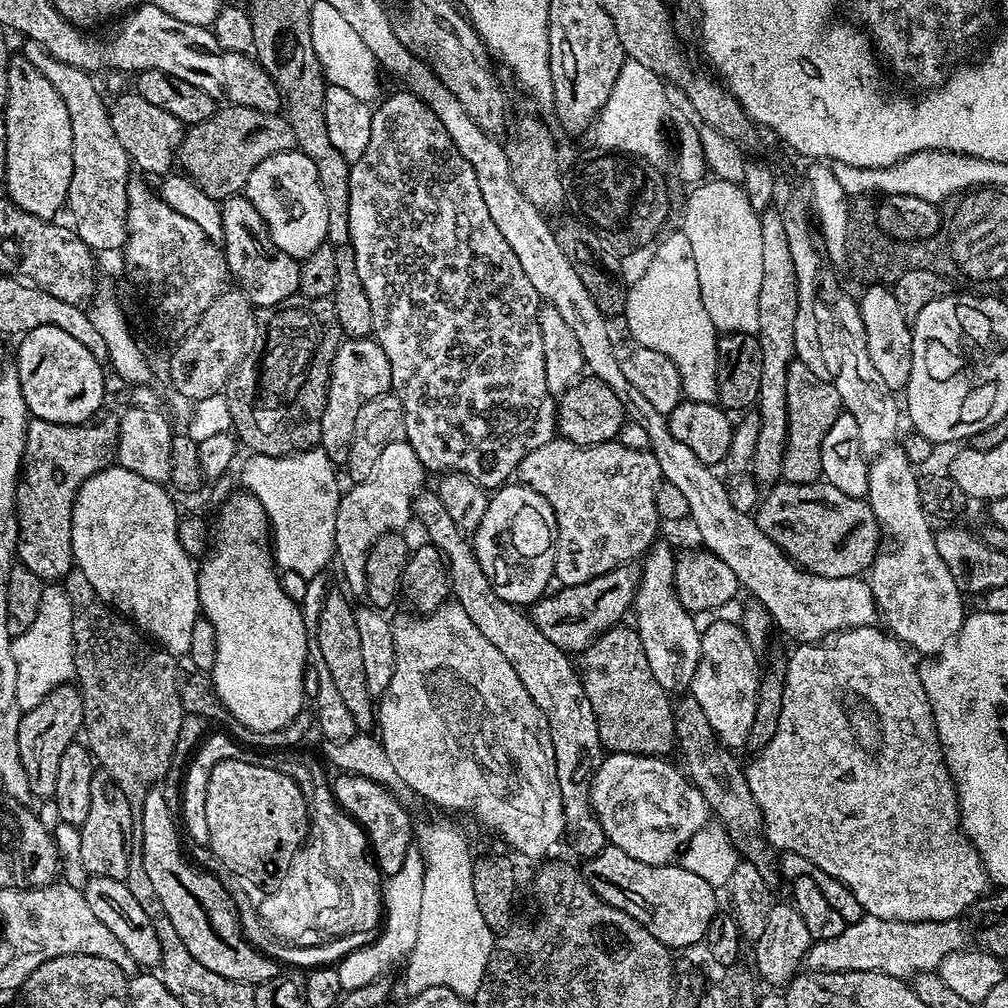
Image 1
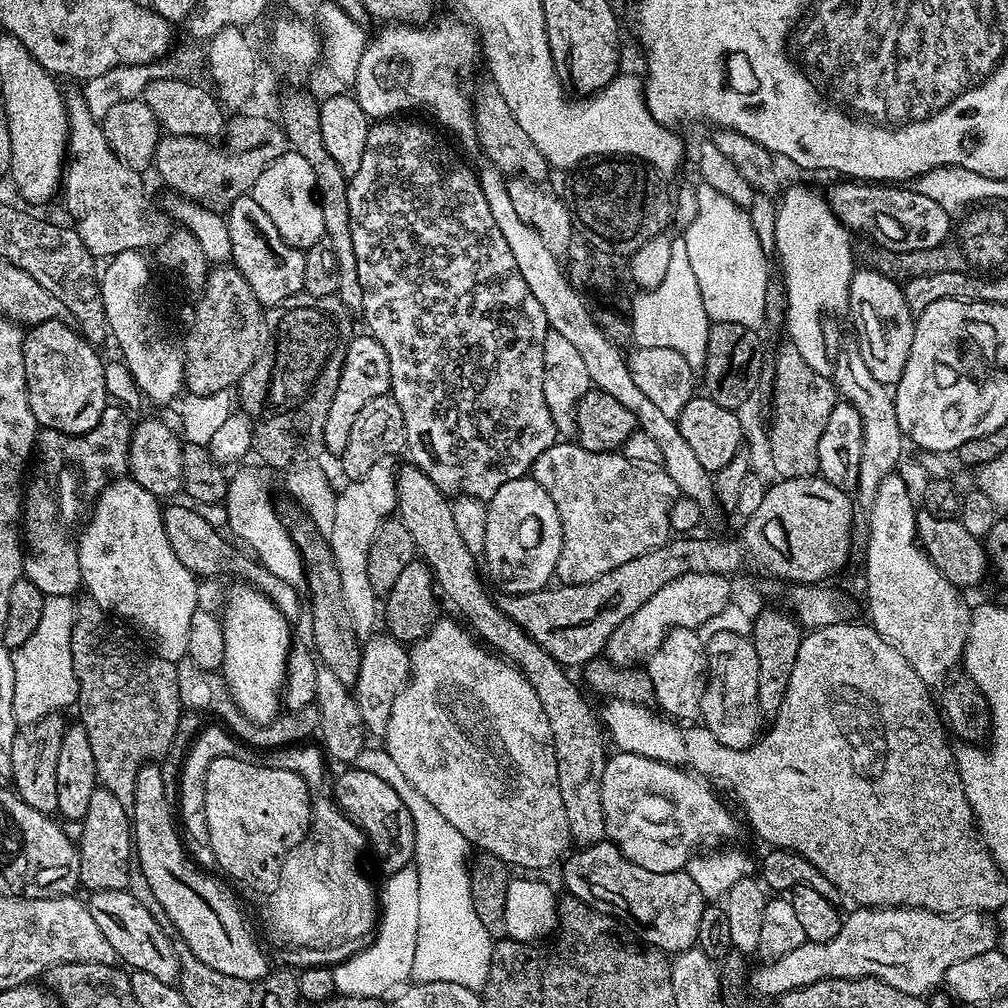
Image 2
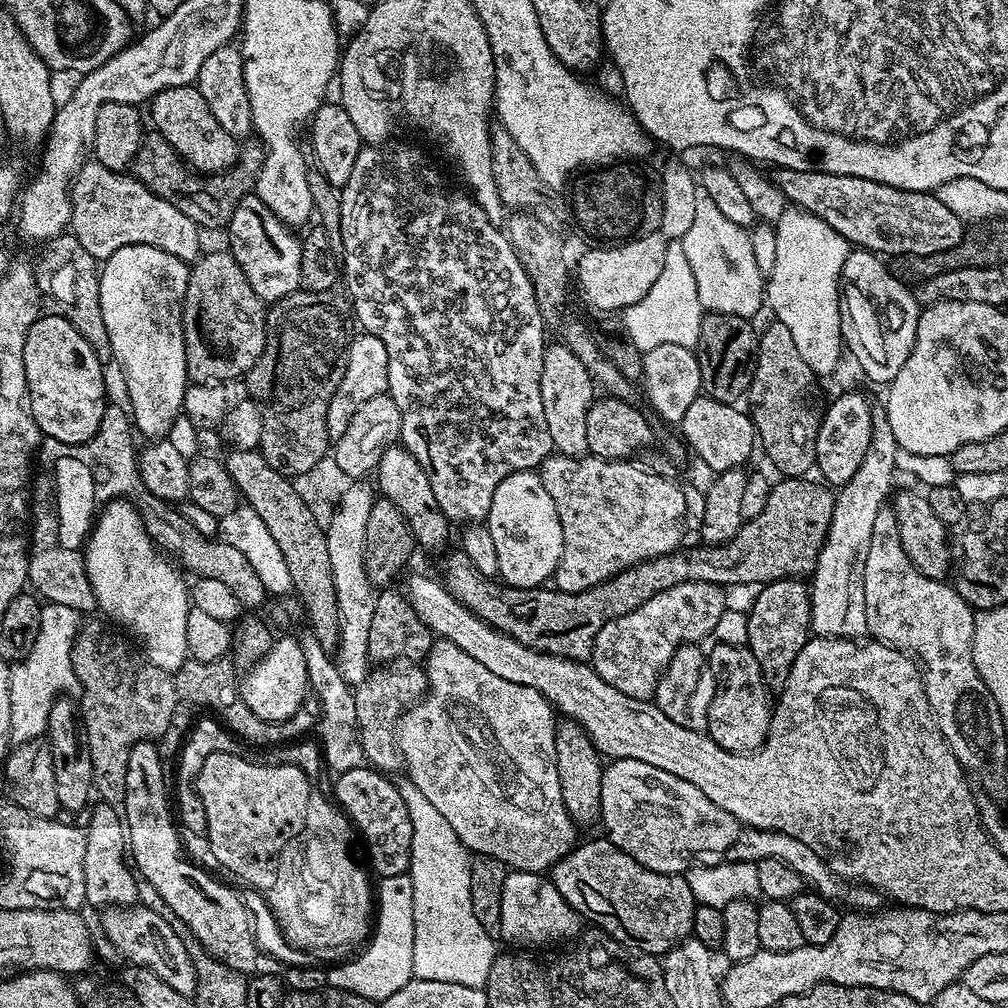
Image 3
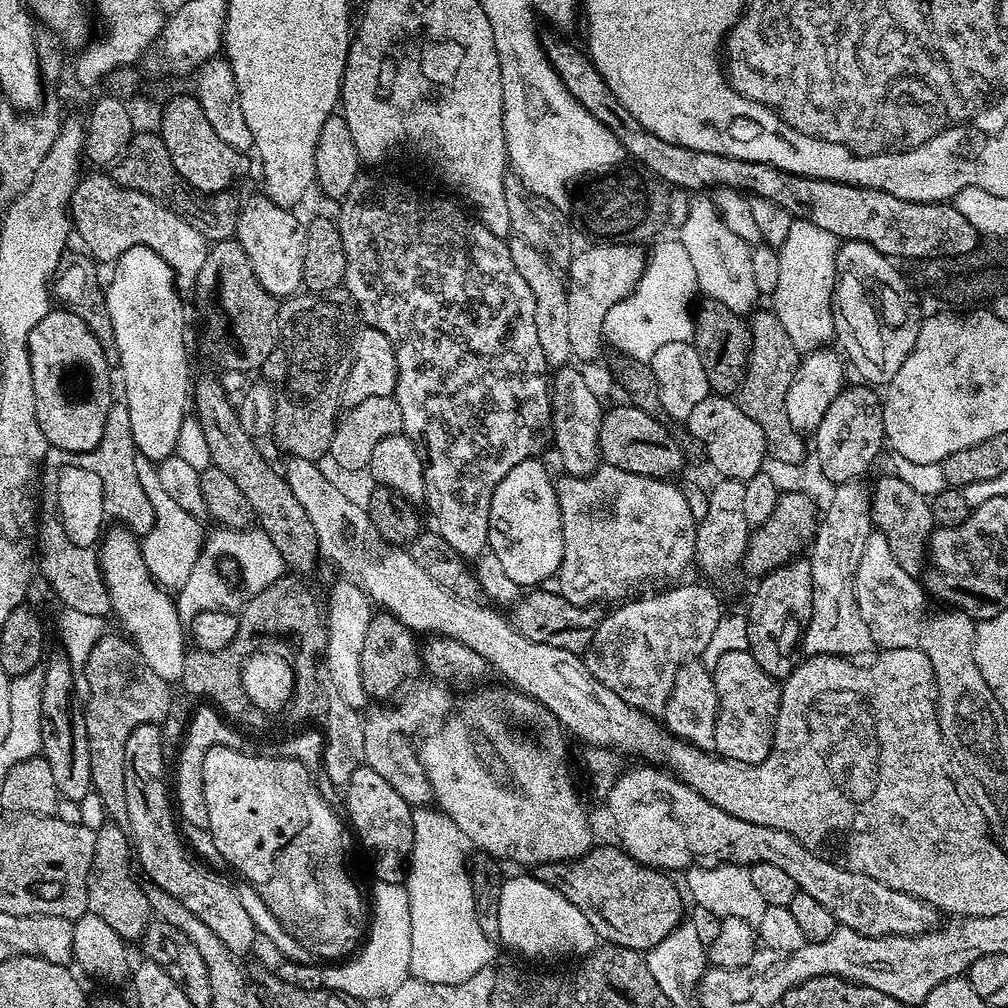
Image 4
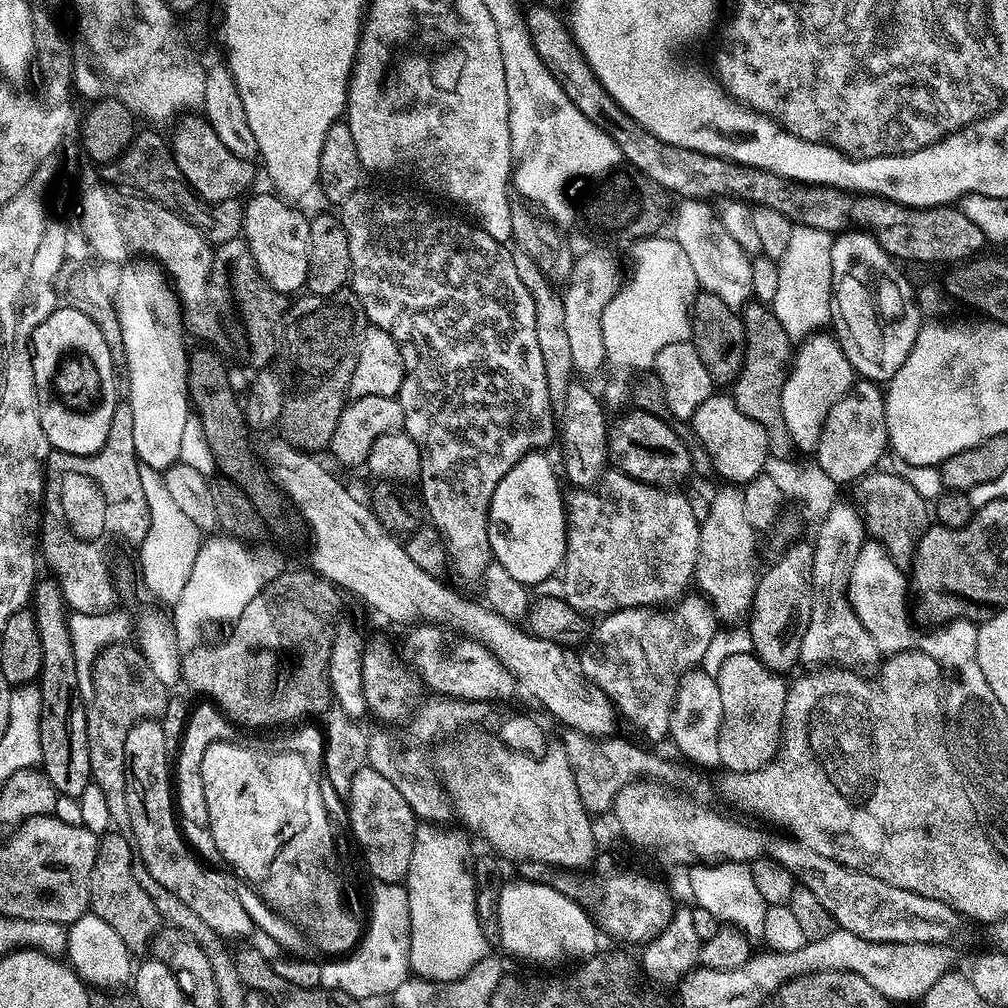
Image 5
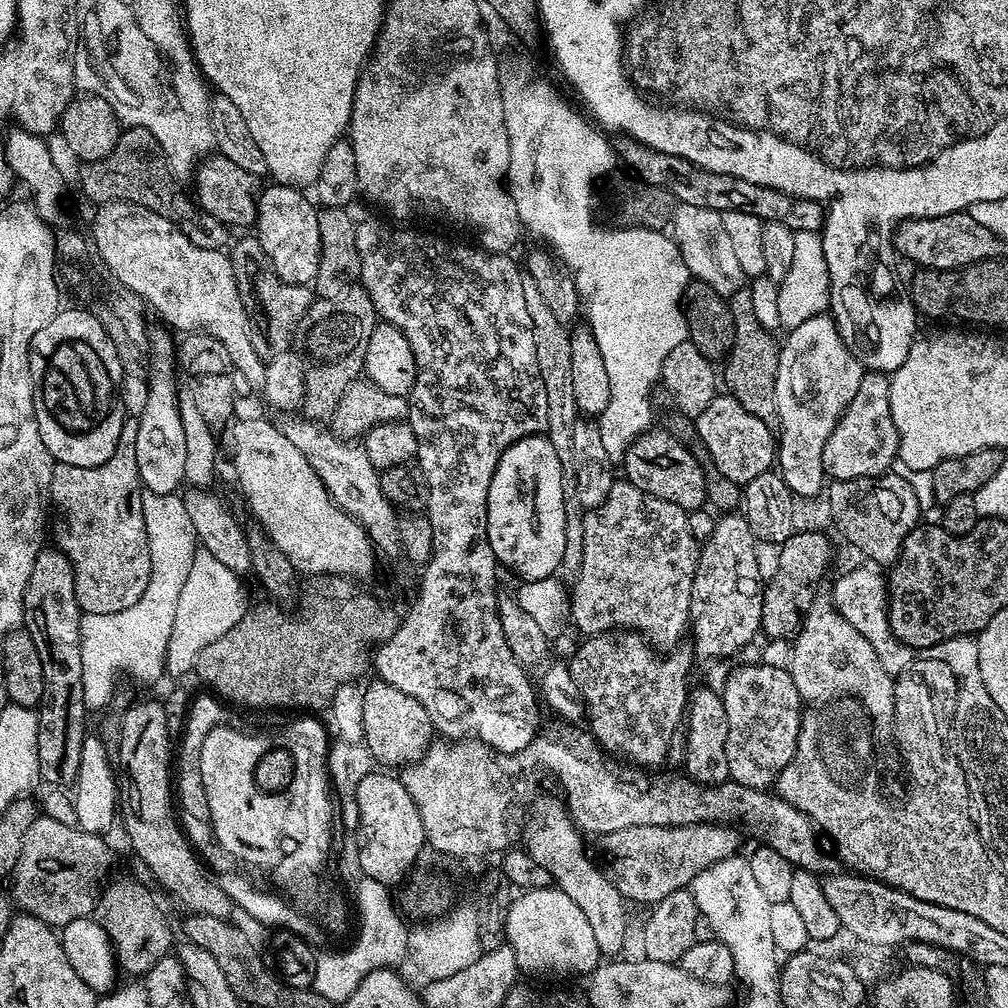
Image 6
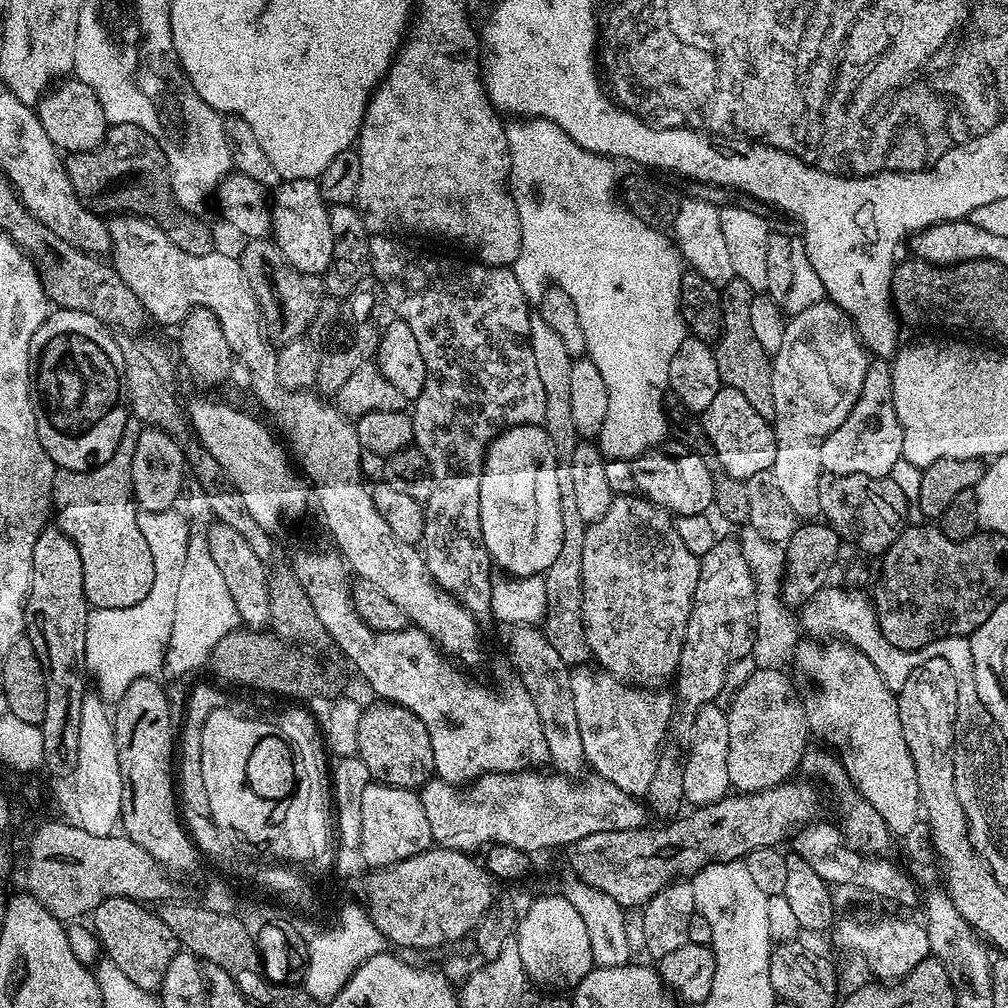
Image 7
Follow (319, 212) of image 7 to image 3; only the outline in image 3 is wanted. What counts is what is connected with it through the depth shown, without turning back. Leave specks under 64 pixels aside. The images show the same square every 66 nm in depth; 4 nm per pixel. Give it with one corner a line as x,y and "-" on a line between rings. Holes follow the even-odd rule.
249,194
234,206
234,214
226,225
228,244
232,256
242,266
246,282
254,289
254,294
265,302
275,302
286,298
300,288
302,274
301,237
295,236
293,229
280,221
278,214
266,206
255,194

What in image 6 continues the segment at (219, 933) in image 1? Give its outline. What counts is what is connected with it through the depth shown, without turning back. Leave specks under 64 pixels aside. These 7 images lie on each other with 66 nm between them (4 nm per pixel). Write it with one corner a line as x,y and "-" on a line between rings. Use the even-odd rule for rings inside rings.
159,699
140,700
137,704
132,704
125,710
124,721
120,724
120,764
124,767
124,776
122,772
122,824
124,820
124,832
128,835
128,840
132,843
133,850
140,855
141,862
152,871
153,878
156,879
157,882
160,883
178,903
185,904
185,906
188,907
187,911
189,913
206,914
210,918
222,918
223,920
229,919
229,917
233,915
231,912
234,912
234,905
231,898
227,897
225,891
219,886
217,877
213,875
208,865
206,865
200,856
193,851
192,845
188,843
187,837
181,831
181,825
178,823
177,813
172,813
172,804
174,808
174,776
171,771
168,773
168,767
171,769
174,764
174,740
173,737
168,735
168,731
166,730
166,710

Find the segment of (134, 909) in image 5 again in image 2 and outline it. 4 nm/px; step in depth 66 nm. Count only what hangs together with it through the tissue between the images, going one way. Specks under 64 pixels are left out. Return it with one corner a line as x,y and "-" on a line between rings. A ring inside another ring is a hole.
98,786
94,794
90,794
90,807
79,825
78,847
80,850
80,882
89,893
98,890
125,890
130,878
130,870
134,867
134,841
132,839
132,817
125,801
115,796
110,790

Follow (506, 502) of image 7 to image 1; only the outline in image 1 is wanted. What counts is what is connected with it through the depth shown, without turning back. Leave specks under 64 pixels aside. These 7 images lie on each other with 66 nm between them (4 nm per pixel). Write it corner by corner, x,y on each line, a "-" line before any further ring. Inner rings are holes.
508,482
489,495
486,514
482,514
482,522
478,522
470,539
474,554
478,558
478,566
482,566
482,574
486,574
498,598
517,606
531,606
549,591
548,583
553,583
556,561
555,526
556,519
554,510
550,510
550,502
546,502
546,498
542,498
542,494
538,494
538,490
530,486

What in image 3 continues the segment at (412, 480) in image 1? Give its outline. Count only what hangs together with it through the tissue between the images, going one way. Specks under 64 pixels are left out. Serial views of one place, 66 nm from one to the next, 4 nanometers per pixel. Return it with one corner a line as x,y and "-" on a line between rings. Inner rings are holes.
355,482
346,493
339,496
336,513
326,520
330,570
334,570
334,590
338,594
340,619
340,641
334,653
334,668
339,673
339,679
349,686
360,684
368,677
370,671
370,622
374,618
374,606
378,595
364,569
366,521
370,519
374,499
374,492
372,493
364,484
367,483

